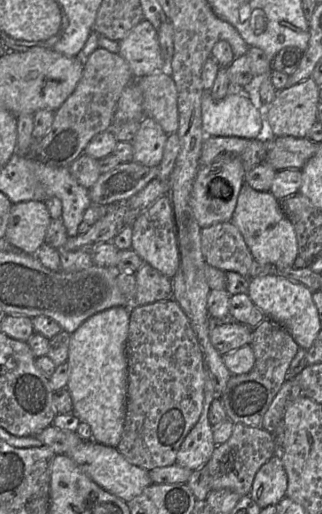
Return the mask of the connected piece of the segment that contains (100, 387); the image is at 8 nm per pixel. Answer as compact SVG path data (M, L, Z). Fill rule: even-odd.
M114 307L95 314L71 334L68 354L70 377L67 389L74 415L89 425L93 441L117 448L123 433L128 362L126 342L130 319L129 307Z

